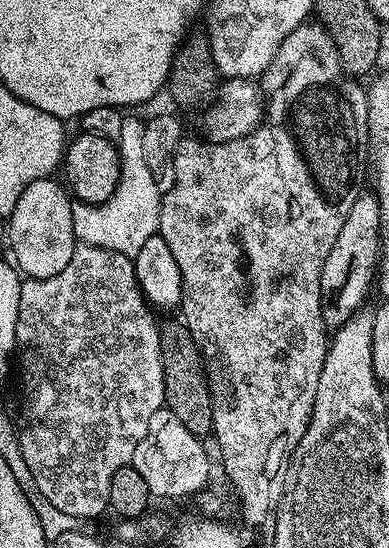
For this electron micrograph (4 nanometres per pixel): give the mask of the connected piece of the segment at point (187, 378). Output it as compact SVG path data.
M170 319L161 324L160 365L164 365L164 389L166 390L165 406L180 421L184 421L184 429L199 437L206 437L214 429L214 409L216 400L210 396L210 383L206 380L206 367L202 364L202 355L198 352L198 343L194 335L186 331L186 327L176 320Z

